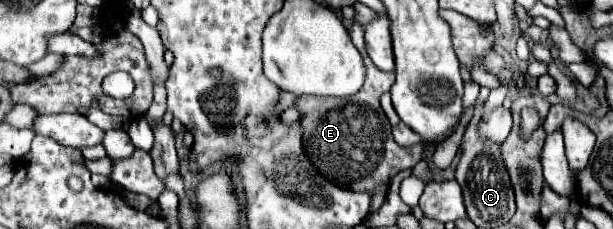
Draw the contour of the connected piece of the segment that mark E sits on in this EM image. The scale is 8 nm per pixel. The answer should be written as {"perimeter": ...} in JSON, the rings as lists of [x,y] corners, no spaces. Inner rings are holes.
{"perimeter":[[[353,23],[351,39],[359,49],[365,67],[367,79],[363,87],[353,97],[297,97],[295,107],[299,109],[301,129],[303,129],[303,149],[307,159],[317,167],[317,171],[331,183],[337,183],[341,189],[371,191],[371,213],[375,213],[387,195],[389,181],[403,169],[415,167],[423,159],[427,143],[417,143],[413,147],[401,147],[391,135],[391,125],[387,115],[381,109],[381,95],[391,89],[395,83],[395,73],[379,71],[369,55],[365,53],[363,25]]]}

